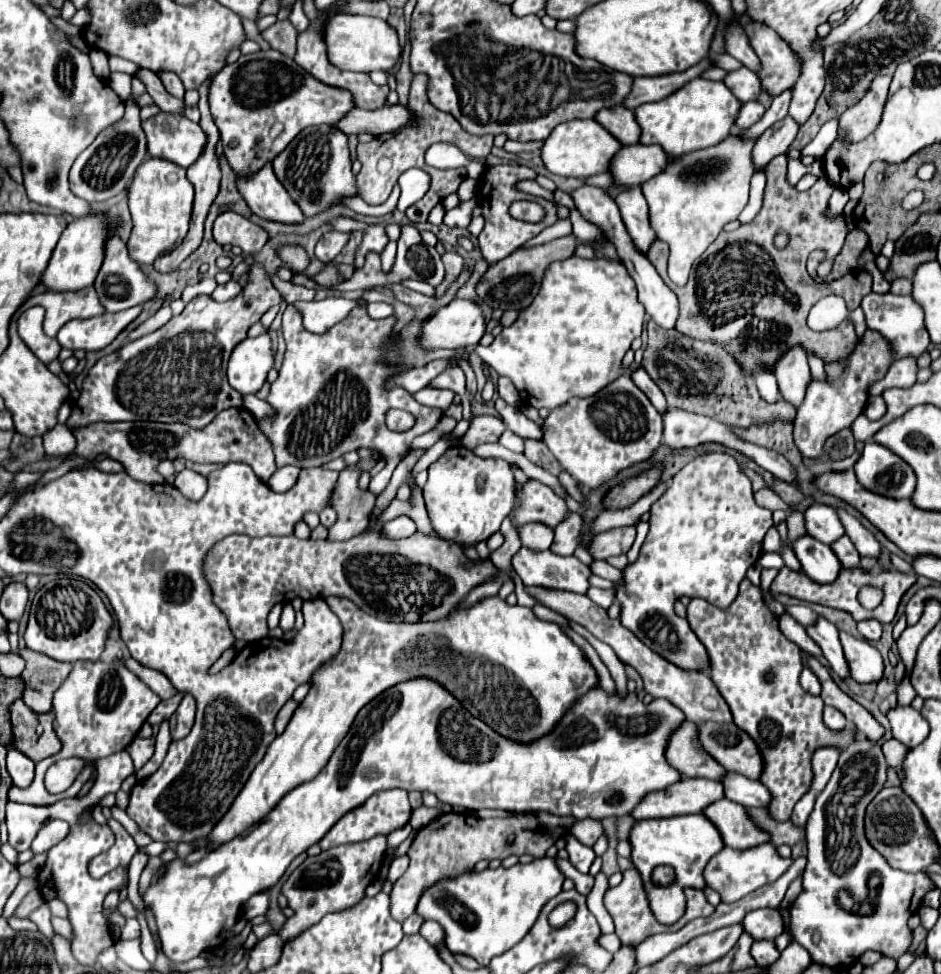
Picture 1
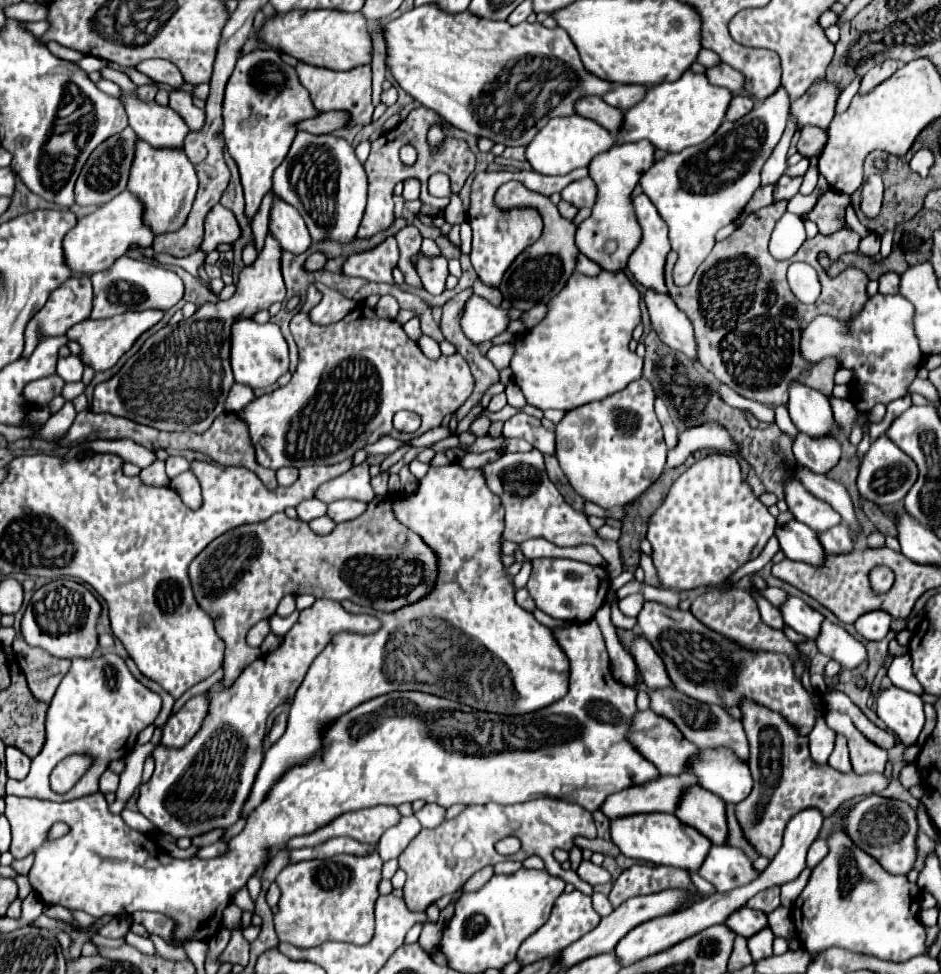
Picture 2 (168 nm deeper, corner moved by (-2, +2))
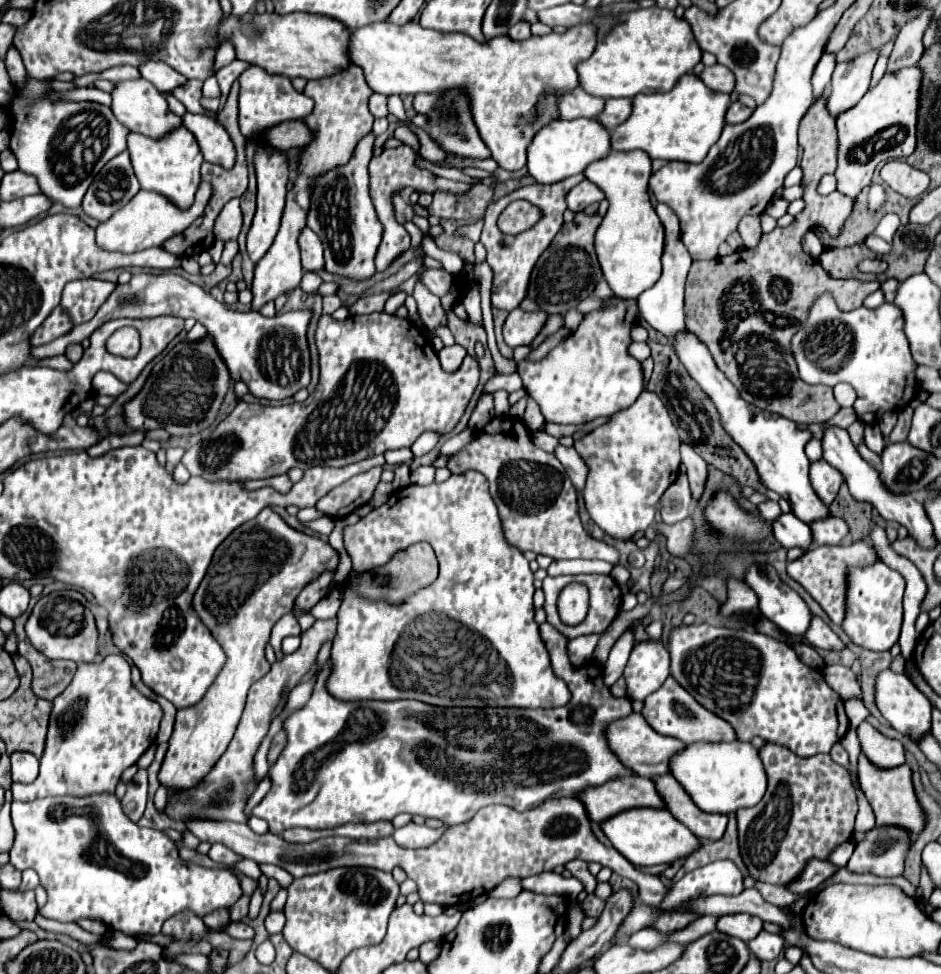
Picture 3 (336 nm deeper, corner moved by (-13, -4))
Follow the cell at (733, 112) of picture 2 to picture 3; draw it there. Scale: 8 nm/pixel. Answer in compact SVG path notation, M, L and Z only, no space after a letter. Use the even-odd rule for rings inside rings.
M734 102L730 108L728 108L728 116L726 116L726 122L728 124L740 124L744 120L748 120L752 116L752 108L744 106L742 102Z

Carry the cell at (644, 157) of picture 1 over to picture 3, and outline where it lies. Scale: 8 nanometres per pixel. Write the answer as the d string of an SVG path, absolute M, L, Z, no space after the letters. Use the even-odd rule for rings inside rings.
M644 150L610 152L608 158L594 162L584 172L584 176L606 194L606 200L610 204L606 216L602 218L602 226L598 226L596 230L594 248L608 286L620 298L638 298L642 290L648 290L648 286L652 286L656 278L660 278L664 228L650 204L650 174L652 160Z

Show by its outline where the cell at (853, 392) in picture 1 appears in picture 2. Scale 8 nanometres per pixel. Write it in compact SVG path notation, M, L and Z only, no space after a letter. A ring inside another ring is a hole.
M799 434L793 442L793 454L797 464L803 468L809 468L815 474L827 474L839 462L839 438L837 434L825 438L809 438L807 434Z

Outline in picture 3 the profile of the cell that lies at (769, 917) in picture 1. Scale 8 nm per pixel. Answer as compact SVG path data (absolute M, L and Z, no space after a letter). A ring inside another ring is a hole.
M728 914L728 916L720 916L720 924L718 924L718 930L724 932L724 934L730 934L734 938L740 938L744 942L750 942L754 940L764 928L764 922L756 916L750 916L750 914Z

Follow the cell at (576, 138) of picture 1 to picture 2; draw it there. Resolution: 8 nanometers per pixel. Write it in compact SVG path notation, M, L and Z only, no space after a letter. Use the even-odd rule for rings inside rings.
M573 114L573 116L549 120L549 124L545 124L545 128L541 128L525 148L525 158L535 172L547 176L559 176L559 174L569 174L575 168L589 166L593 156L609 150L613 144L615 144L613 136L603 126L599 126L589 118L581 118Z

